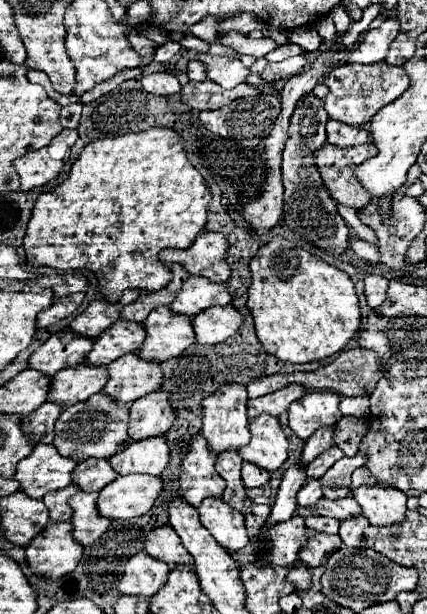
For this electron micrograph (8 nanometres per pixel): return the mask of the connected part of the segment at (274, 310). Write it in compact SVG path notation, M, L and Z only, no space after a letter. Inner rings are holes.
M277 237L269 241L257 259L251 259L251 287L247 293L247 307L255 321L257 337L263 345L263 349L289 363L309 363L309 361L323 361L327 357L333 357L335 353L343 351L345 345L357 335L361 327L361 311L359 311L359 299L355 293L355 287L349 279L349 275L309 251L301 247L289 247L285 239Z

